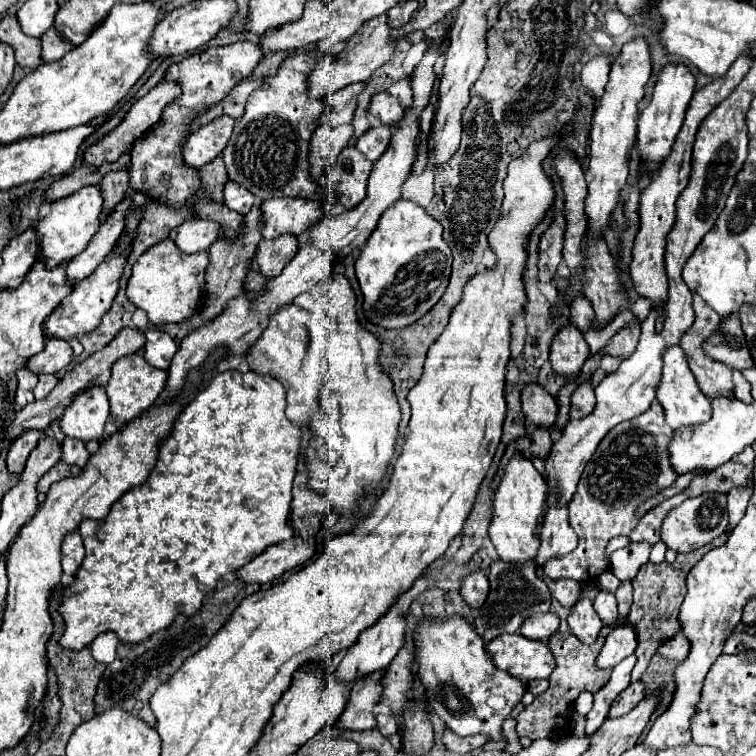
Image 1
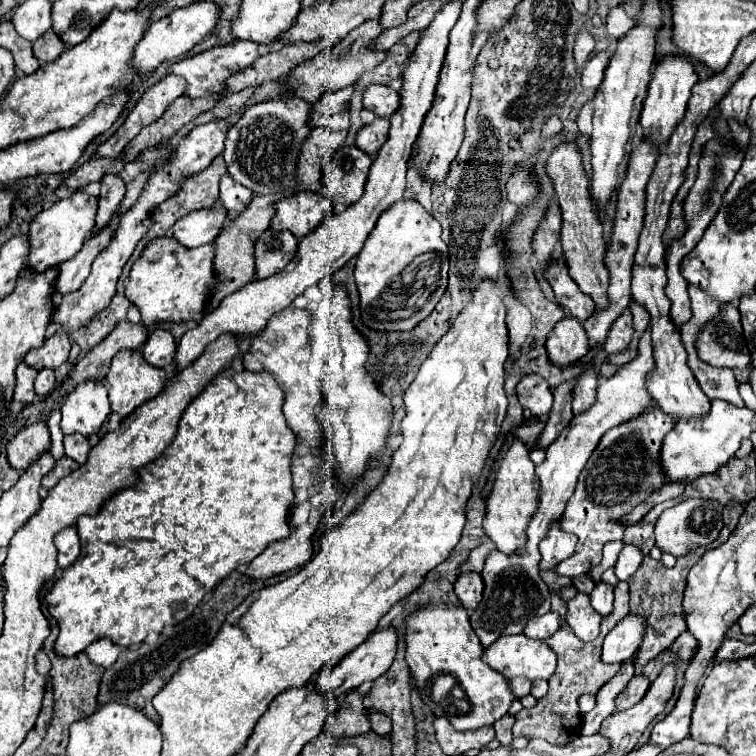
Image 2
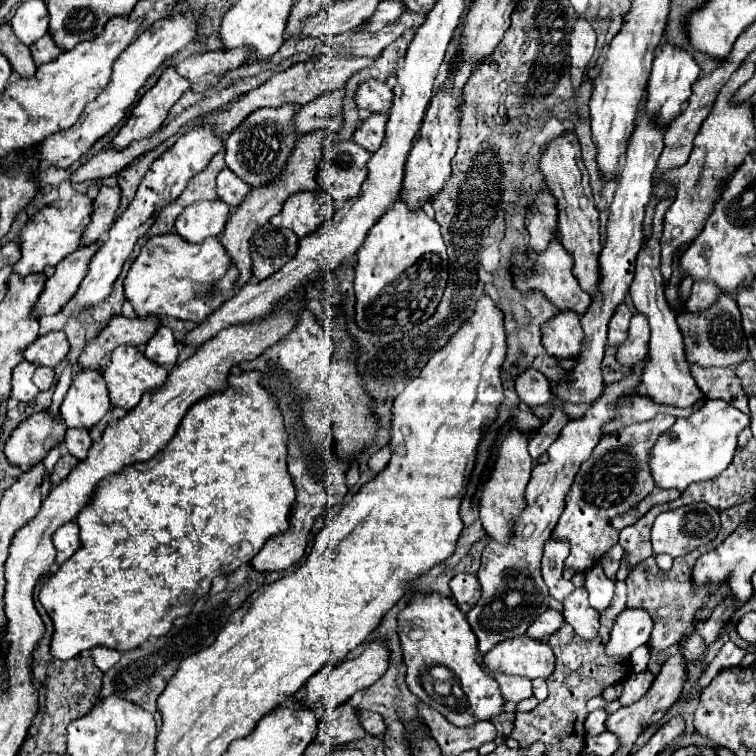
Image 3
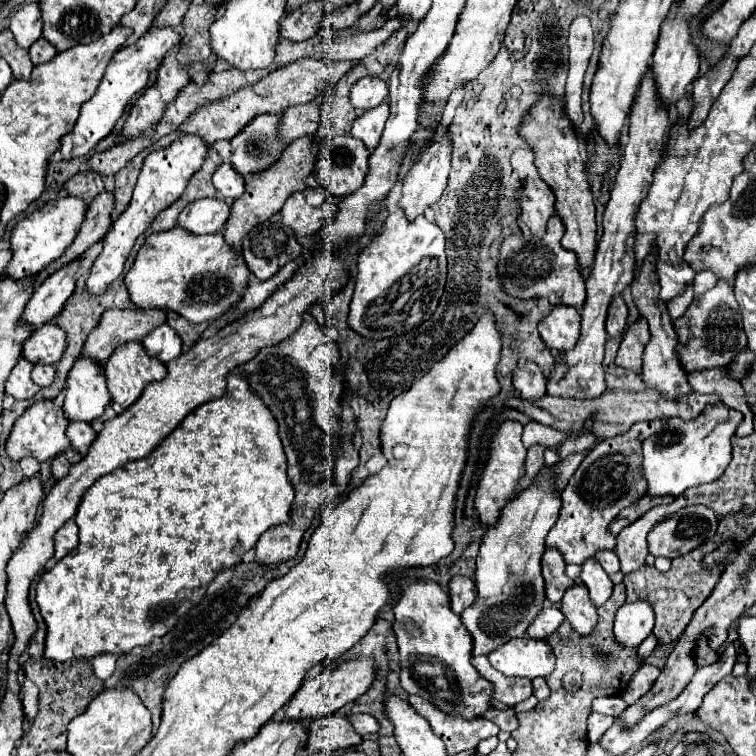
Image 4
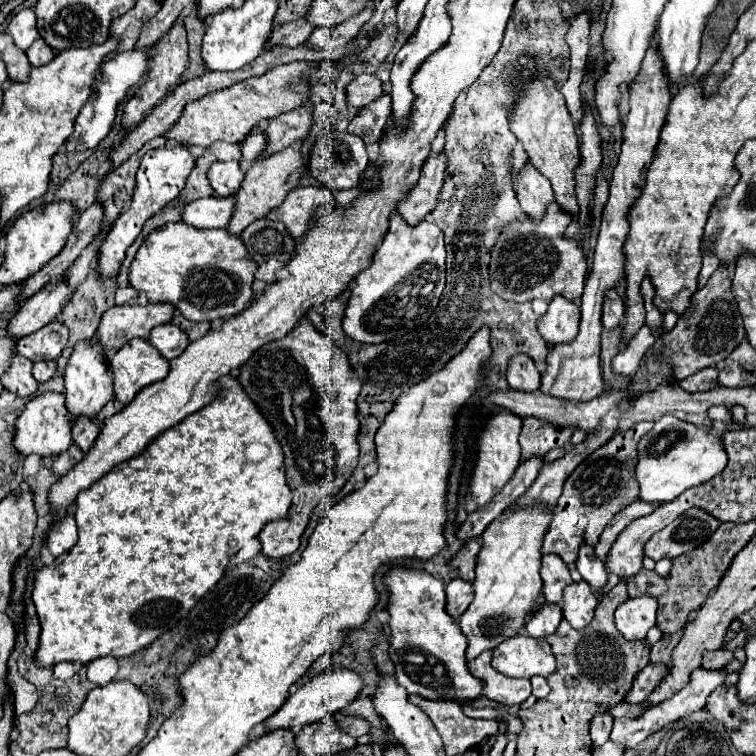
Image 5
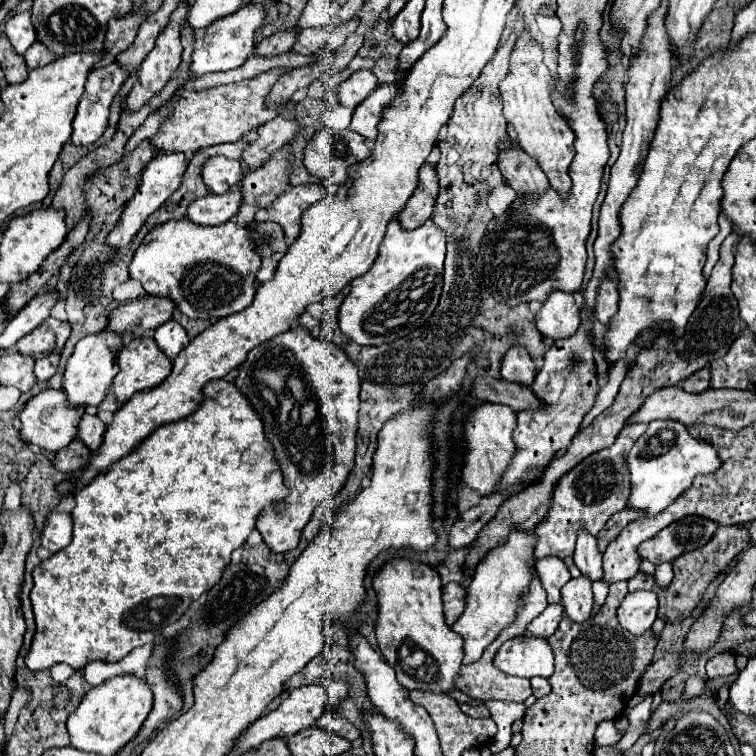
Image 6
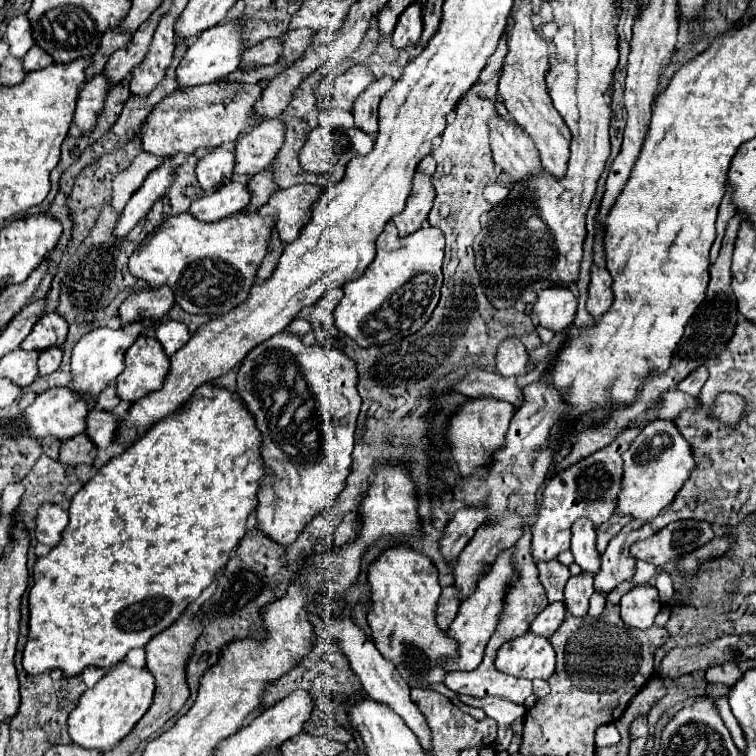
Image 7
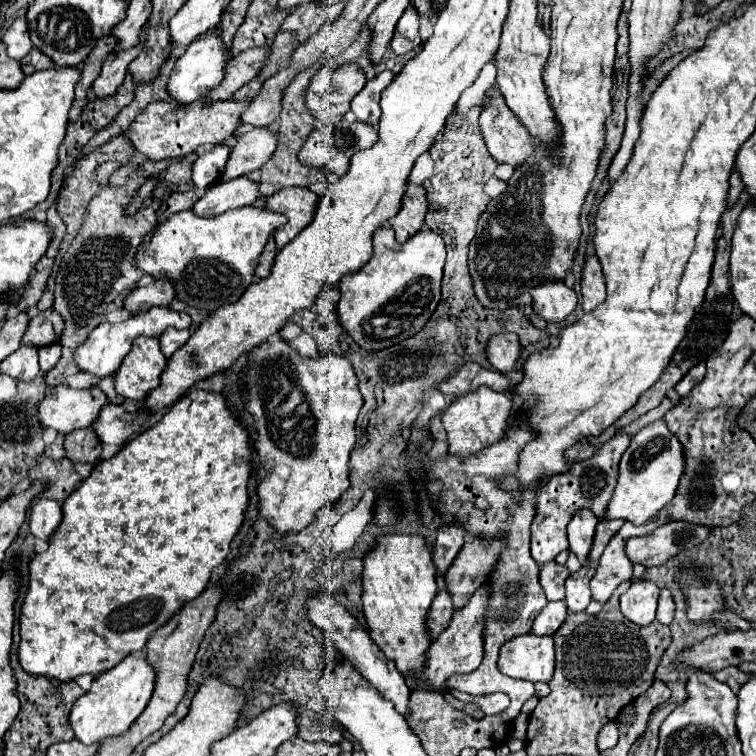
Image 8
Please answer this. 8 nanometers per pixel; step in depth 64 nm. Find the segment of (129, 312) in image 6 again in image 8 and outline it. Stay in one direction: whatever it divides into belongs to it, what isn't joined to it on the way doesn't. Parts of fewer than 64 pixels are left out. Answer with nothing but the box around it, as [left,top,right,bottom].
[124,278,174,312]

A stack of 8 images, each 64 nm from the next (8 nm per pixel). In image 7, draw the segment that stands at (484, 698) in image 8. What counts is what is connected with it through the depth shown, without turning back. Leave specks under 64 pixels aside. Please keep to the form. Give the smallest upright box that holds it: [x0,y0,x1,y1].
[458,694,526,750]

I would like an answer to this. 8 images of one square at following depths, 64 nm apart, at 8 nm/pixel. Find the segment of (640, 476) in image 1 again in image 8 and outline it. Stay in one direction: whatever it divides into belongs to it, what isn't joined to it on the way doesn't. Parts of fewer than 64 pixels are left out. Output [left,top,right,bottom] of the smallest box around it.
[532,434,630,564]

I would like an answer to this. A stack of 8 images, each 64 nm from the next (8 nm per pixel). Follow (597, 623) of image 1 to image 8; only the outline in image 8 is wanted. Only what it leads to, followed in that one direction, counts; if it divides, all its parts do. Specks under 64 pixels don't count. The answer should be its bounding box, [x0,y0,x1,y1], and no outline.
[566,566,594,612]

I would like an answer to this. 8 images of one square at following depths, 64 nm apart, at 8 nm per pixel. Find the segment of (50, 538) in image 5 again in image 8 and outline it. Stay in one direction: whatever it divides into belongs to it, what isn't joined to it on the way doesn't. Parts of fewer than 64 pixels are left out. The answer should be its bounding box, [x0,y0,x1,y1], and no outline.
[30,498,62,540]

